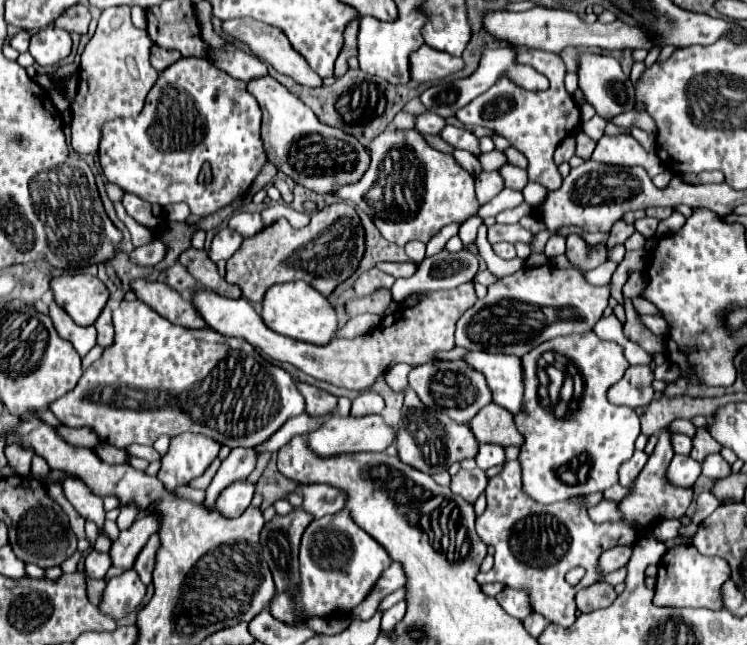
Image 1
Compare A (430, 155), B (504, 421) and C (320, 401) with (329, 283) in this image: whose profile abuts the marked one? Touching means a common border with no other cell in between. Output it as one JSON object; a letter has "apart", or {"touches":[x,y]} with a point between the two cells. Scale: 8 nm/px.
{"A":{"touches":[348,203]},"B":"apart","C":"apart"}

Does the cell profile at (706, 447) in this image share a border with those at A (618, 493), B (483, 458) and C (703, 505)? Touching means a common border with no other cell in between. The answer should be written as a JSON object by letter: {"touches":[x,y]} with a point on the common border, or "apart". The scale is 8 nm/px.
{"A":"apart","B":"apart","C":"apart"}

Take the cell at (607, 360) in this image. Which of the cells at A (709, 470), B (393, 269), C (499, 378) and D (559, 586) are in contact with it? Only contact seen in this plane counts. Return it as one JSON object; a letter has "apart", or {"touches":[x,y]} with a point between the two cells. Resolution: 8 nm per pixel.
{"A":"apart","B":"apart","C":{"touches":[523,388]},"D":{"touches":[529,495]}}

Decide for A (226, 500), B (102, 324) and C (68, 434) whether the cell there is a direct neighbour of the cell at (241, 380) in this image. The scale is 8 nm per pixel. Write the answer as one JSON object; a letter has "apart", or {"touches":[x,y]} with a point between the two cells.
{"A":"apart","B":{"touches":[113,329]},"C":{"touches":[83,427]}}

